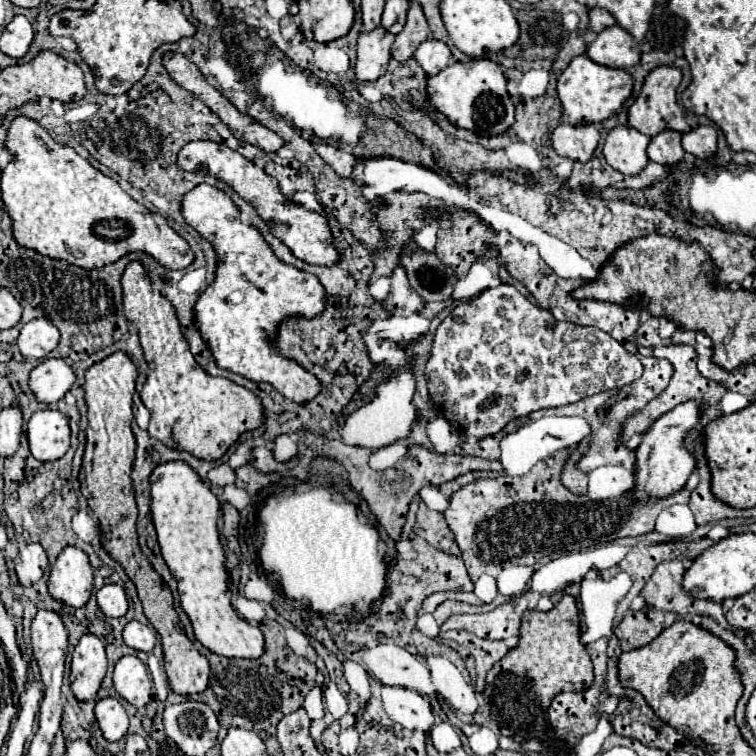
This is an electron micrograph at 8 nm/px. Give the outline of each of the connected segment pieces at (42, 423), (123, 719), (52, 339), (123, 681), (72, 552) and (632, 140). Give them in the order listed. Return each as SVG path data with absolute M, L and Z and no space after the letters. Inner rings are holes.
M54 408L34 412L28 422L28 444L40 462L62 458L70 448L68 416Z
M102 698L96 702L96 720L104 738L116 742L128 732L128 714L116 698Z
M36 318L22 326L18 336L18 348L24 358L42 360L46 358L60 342L58 328L48 318Z
M124 656L114 666L114 690L134 706L146 706L152 690L152 674L138 656Z
M66 546L50 572L48 592L74 608L88 602L94 586L94 568L88 554L78 546Z
M614 126L604 140L606 162L622 174L640 174L648 164L646 146L650 138L630 126Z

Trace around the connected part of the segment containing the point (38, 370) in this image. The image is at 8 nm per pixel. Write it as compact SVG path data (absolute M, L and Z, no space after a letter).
M42 360L32 372L30 372L30 390L38 398L38 402L54 404L72 388L76 380L74 370L62 360Z

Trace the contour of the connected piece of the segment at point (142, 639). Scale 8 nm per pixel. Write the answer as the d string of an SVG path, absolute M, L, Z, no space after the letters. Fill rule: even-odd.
M128 622L124 632L122 632L124 642L134 648L134 650L142 650L142 652L152 652L154 644L156 644L156 632L140 622Z

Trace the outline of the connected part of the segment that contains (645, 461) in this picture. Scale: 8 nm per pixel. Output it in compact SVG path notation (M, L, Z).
M684 402L678 404L674 410L662 414L644 434L644 440L640 442L640 446L636 448L636 486L634 486L634 496L636 498L648 498L648 496L670 496L674 492L678 492L680 488L684 488L684 484L688 482L690 474L696 468L696 460L692 456L690 450L686 450L684 440L686 434L690 434L692 428L698 426L700 416L702 416L702 404L700 402Z

